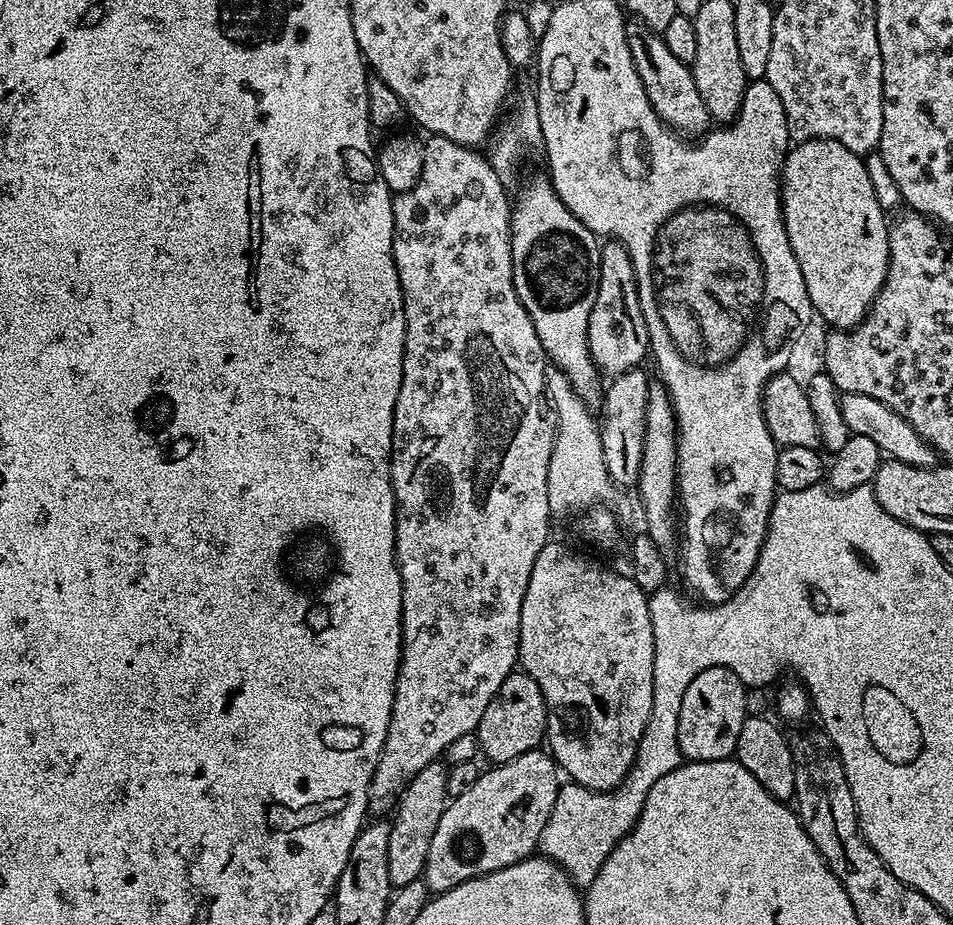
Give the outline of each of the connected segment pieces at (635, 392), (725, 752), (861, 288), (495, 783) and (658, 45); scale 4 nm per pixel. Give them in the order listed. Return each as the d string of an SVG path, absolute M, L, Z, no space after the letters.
M635 367L624 373L613 375L607 381L602 392L602 409L604 408L604 420L599 421L600 437L602 438L602 454L606 458L606 470L613 485L628 488L640 479L640 467L642 466L642 442L646 438L646 398L649 394L650 378L644 374L643 367Z
M729 668L702 670L682 697L682 710L678 710L678 746L685 761L726 760L736 751L738 730L750 715L748 708L749 693L743 680Z
M801 140L789 151L784 158L784 167L780 173L780 201L782 202L782 214L786 226L786 238L790 238L790 250L794 250L794 258L798 258L798 270L802 270L802 282L806 282L806 294L812 303L812 311L817 317L820 316L826 323L832 324L836 330L851 330L861 324L864 315L872 307L874 298L879 294L884 285L884 279L888 273L888 230L889 221L886 211L878 204L874 196L874 189L870 184L870 177L866 172L863 159L855 156L846 146L842 146L833 140Z
M533 750L489 769L489 772L488 769L481 771L478 782L474 782L466 794L458 794L447 801L447 808L430 839L430 850L422 875L429 893L439 894L473 880L475 876L485 876L506 866L514 866L537 851L542 826L546 826L546 818L550 818L550 810L554 810L554 798L558 798L560 793L562 780L556 761L547 751Z
M632 18L626 23L626 42L630 46L634 70L638 70L638 78L642 78L646 98L650 106L654 106L661 122L668 125L673 132L688 138L699 138L709 131L710 117L702 102L702 94L698 94L698 86L694 86L691 67L678 62L678 58L666 46L663 35L650 30L650 26L642 21Z

